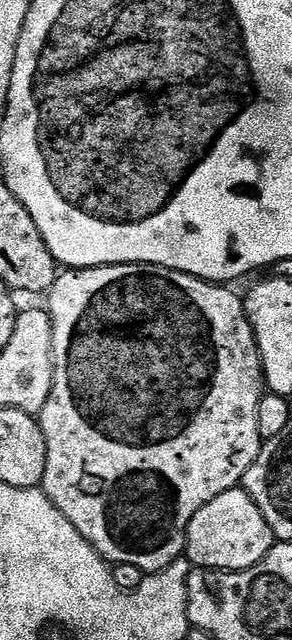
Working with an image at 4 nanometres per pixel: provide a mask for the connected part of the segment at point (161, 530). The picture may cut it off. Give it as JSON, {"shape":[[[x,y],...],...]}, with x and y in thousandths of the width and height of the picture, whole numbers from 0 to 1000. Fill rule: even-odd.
{"shape":[[[384,411],[373,417],[212,422],[161,458],[161,484],[182,509],[182,606],[134,650],[147,683],[161,689],[161,733],[140,761],[188,795],[271,827],[277,838],[377,883],[462,883],[500,895],[582,886],[634,867],[634,834],[647,831],[654,808],[668,808],[709,783],[736,783],[750,770],[801,766],[887,714],[901,688],[880,641],[894,619],[914,611],[908,578],[894,575],[894,553],[829,463],[784,453],[798,452],[545,414]]]}

